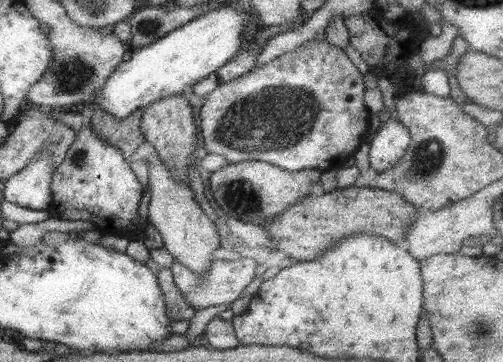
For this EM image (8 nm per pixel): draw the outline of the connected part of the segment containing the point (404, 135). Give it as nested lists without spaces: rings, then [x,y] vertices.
[[[395,117],[384,118],[384,126],[375,134],[369,144],[368,161],[371,169],[381,173],[393,167],[406,153],[409,132]]]

